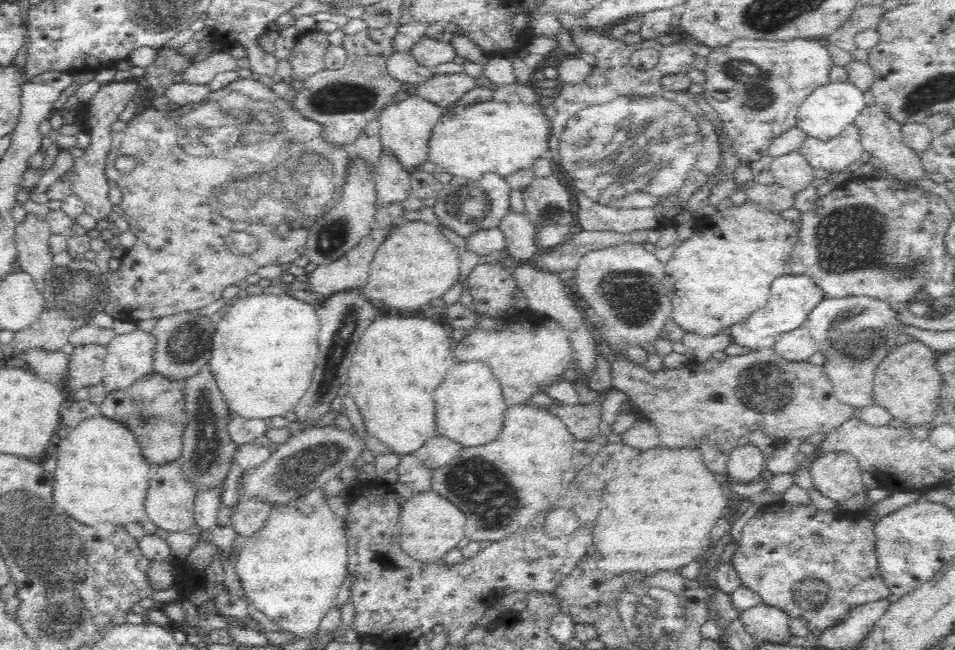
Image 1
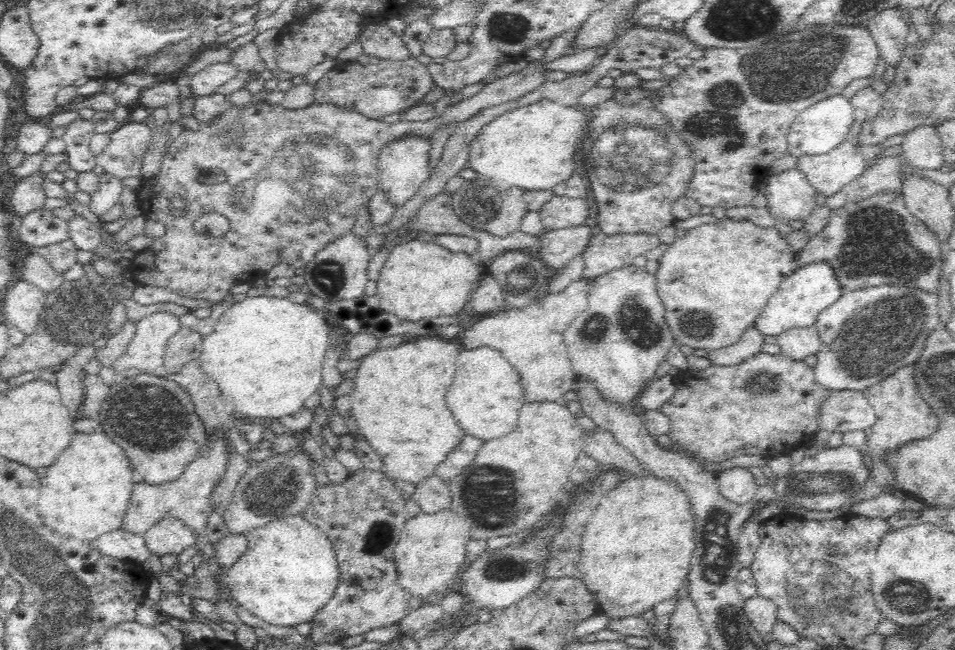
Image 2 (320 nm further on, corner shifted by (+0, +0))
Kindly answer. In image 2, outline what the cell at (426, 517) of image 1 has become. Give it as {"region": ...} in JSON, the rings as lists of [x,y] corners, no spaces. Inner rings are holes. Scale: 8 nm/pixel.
{"region":[[[452,510],[434,514],[420,512],[406,520],[393,555],[398,569],[398,585],[410,597],[434,597],[444,593],[448,582],[455,578],[465,562],[466,543],[471,539],[470,525]]]}

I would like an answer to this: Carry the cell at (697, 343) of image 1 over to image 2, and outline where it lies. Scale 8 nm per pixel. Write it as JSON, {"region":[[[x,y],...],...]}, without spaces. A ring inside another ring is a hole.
{"region":[[[754,326],[746,328],[742,338],[731,346],[708,352],[712,365],[730,366],[740,364],[752,356],[762,352],[764,335]]]}

